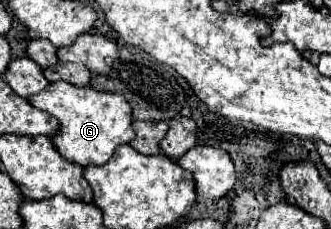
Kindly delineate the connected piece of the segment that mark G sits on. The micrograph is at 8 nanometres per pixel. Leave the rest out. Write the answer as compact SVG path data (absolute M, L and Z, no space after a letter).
M55 81L45 91L29 97L29 101L33 107L59 119L61 131L53 135L53 143L65 159L83 167L105 165L119 145L133 141L131 107L129 101L117 93L103 93L93 87L77 87L65 81Z

